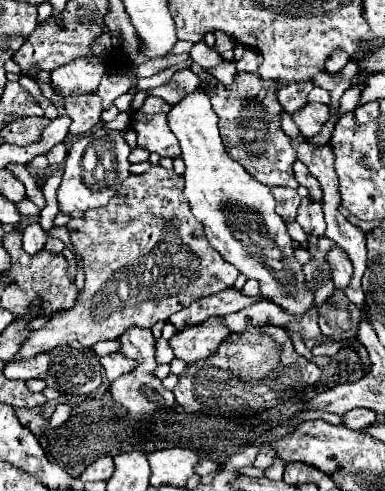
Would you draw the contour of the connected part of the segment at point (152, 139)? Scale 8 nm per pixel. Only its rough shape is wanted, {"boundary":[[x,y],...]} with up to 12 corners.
{"boundary":[[147,97],[131,117],[139,147],[161,157],[181,156],[167,125],[169,103]]}

